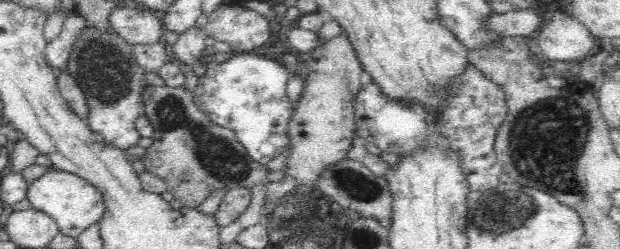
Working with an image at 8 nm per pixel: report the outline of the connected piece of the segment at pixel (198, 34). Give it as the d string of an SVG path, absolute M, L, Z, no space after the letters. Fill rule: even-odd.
M193 26L180 33L176 43L172 45L176 58L185 63L188 69L192 68L198 78L203 77L203 73L206 72L206 63L197 64L199 56L208 52L205 39L207 39L205 32Z

